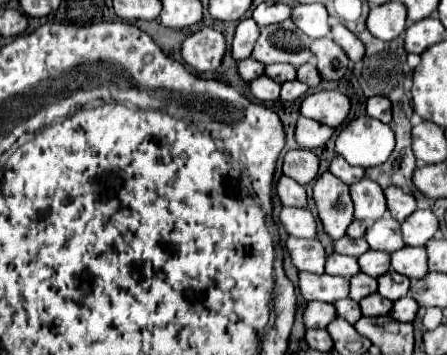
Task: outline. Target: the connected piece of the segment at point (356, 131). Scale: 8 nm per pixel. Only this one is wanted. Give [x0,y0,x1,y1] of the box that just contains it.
[336,115,394,165]

